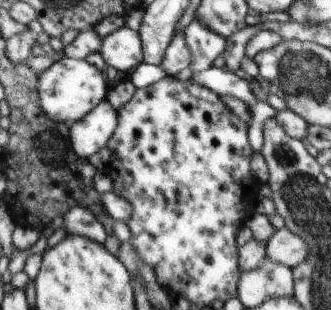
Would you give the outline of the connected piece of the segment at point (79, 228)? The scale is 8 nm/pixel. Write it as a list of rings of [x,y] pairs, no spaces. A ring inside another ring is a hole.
[[[72,207],[63,217],[64,229],[67,235],[79,235],[79,237],[86,237],[97,243],[103,245],[107,234],[102,223],[99,223],[95,216],[83,207]]]

